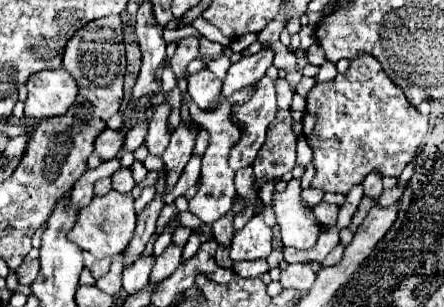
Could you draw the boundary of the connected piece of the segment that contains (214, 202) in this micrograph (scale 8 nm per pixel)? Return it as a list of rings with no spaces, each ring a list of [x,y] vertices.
[[[252,84],[250,88],[244,88],[244,92],[236,92],[236,96],[228,96],[228,100],[224,100],[214,112],[204,112],[196,106],[196,102],[188,96],[188,92],[182,92],[182,102],[188,106],[190,116],[204,126],[210,136],[208,148],[202,156],[202,174],[200,174],[200,190],[198,194],[190,200],[190,212],[194,216],[198,216],[202,222],[210,224],[218,218],[222,218],[230,208],[232,208],[232,198],[236,196],[236,188],[234,188],[234,172],[232,168],[228,168],[228,152],[232,148],[232,144],[236,144],[236,140],[240,140],[240,130],[230,122],[230,106],[232,104],[244,104],[244,100],[248,100],[248,92],[252,92]]]

